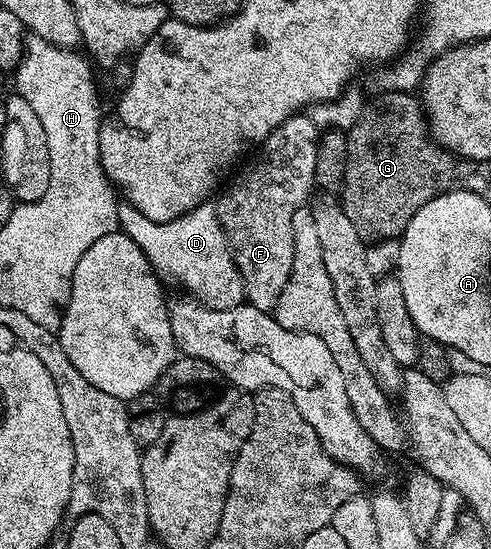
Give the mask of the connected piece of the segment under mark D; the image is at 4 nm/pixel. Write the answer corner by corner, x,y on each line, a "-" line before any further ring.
120,202
117,209
119,218
119,230
129,236
137,246
143,250
145,257
150,261
152,267
160,276
172,279
175,283
180,283
184,287
186,294
195,299
198,303
208,309
221,309
228,311
234,307
244,306
245,296
243,294
243,278
235,264
235,258
231,256
231,244
227,241
227,235
223,232
223,226
219,220
218,213
210,202
194,207
192,211
186,211
181,217
173,221
158,223
149,221
145,213
138,211
132,203

